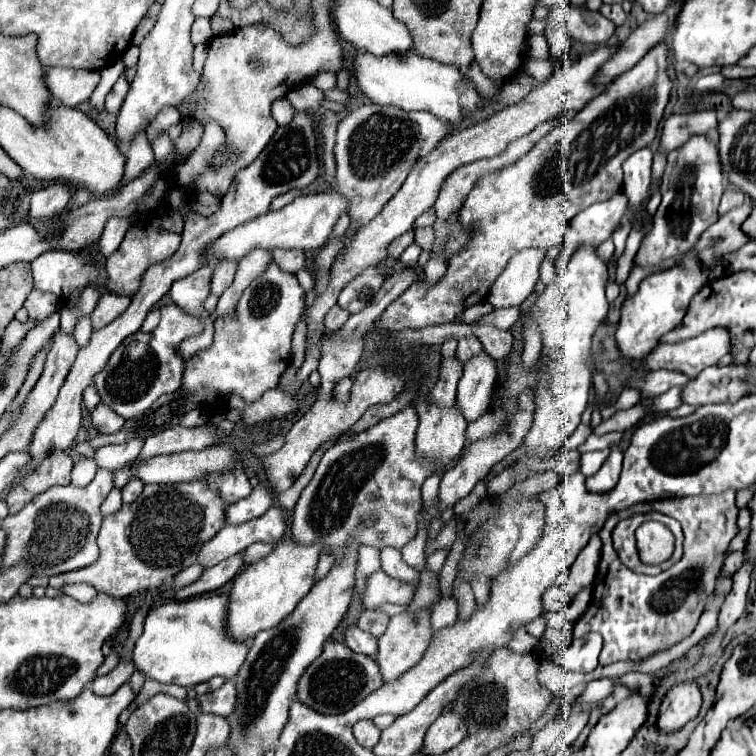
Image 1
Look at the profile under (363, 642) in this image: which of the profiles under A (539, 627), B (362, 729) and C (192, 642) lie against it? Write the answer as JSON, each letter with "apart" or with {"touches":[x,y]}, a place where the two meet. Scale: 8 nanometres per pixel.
{"A":"apart","B":"apart","C":"apart"}

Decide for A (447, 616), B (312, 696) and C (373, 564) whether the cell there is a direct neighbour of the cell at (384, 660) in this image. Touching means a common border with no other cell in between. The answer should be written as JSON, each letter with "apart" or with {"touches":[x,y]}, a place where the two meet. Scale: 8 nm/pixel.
{"A":{"touches":[431,618]},"B":{"touches":[379,669]},"C":"apart"}

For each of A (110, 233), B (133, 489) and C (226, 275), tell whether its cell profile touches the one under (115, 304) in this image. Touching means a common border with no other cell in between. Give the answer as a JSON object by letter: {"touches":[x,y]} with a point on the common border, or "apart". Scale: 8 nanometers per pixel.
{"A":"apart","B":"apart","C":"apart"}

